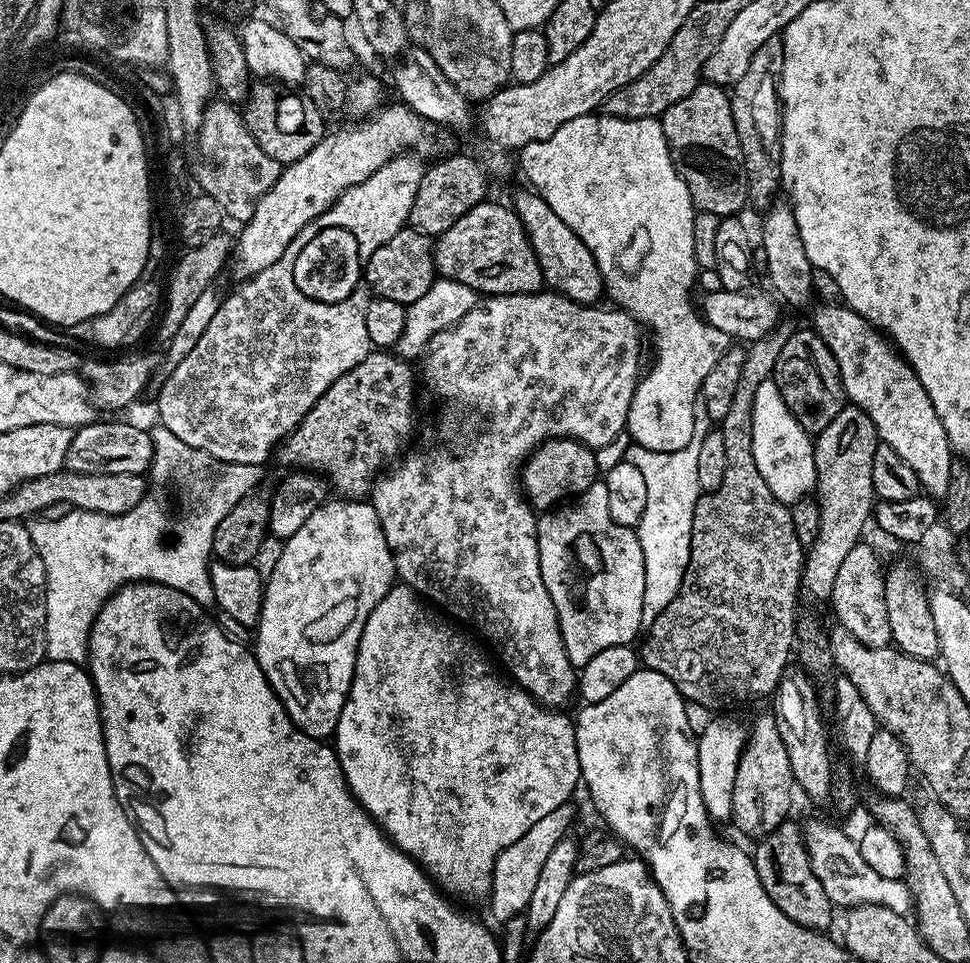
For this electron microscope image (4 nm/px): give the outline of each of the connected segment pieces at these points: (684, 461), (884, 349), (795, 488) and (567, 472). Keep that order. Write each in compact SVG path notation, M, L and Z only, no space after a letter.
M629 443L626 458L638 471L642 473L642 479L646 481L646 510L642 510L640 523L634 531L642 546L642 558L646 570L646 590L644 591L644 609L642 610L642 625L647 626L674 602L678 590L682 586L682 578L686 574L686 566L690 562L690 538L694 526L694 506L699 502L702 495L698 482L698 450L699 443L687 444L682 450L674 452L659 452L644 448L640 444Z
M840 302L820 303L824 304L813 310L810 328L826 342L830 354L834 354L845 397L868 415L876 427L879 443L890 446L914 470L921 489L936 496L932 498L944 497L954 463L952 443L916 371L866 317Z
M775 379L758 386L752 407L752 441L758 474L766 478L766 486L770 486L770 494L774 494L774 498L791 506L805 499L815 489L816 450L813 437L796 421L786 406Z
M548 440L533 450L520 474L520 482L529 504L536 510L552 510L582 495L591 484L597 483L596 456L593 449L576 440Z

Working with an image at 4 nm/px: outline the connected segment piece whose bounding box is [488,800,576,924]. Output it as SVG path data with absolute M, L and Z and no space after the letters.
M571 800L558 806L557 809L546 814L541 821L534 822L534 826L530 826L530 830L522 834L518 841L512 842L505 850L499 852L491 872L491 892L488 895L488 903L490 902L491 914L500 921L500 924L506 924L527 909L543 863L558 842L569 835L568 830L576 818L575 804L576 802Z

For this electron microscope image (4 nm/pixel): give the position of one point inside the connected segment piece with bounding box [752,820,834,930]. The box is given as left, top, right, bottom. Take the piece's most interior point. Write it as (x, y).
(782, 860)

